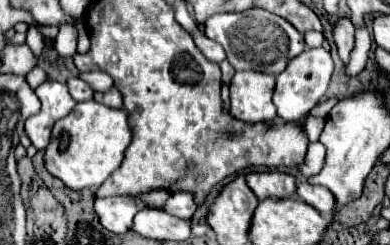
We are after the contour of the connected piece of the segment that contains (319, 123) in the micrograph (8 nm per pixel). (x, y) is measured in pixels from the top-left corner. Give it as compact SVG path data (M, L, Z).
M309 115L304 126L304 130L310 142L316 142L323 131L325 120Z

